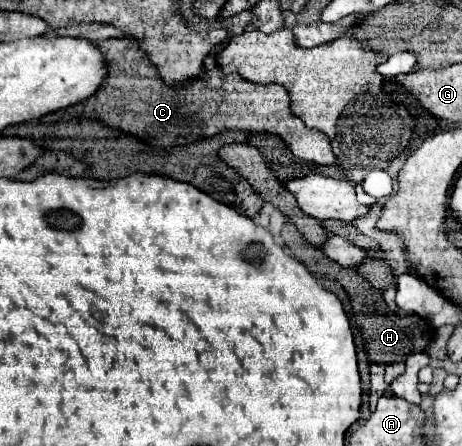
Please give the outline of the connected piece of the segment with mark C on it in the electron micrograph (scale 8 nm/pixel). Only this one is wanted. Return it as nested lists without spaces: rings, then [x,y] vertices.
[[[107,39],[99,41],[97,45],[101,47],[109,63],[109,77],[101,83],[95,95],[69,109],[53,113],[49,117],[51,121],[91,117],[103,121],[109,127],[133,133],[145,143],[167,147],[213,137],[227,129],[267,131],[283,137],[293,155],[303,161],[313,161],[319,165],[333,165],[337,161],[329,137],[321,131],[307,129],[305,123],[297,115],[293,115],[289,91],[279,83],[261,85],[243,79],[239,73],[221,73],[221,77],[195,77],[183,81],[181,85],[167,85],[165,81],[161,81],[157,67],[141,49],[137,39]]]

